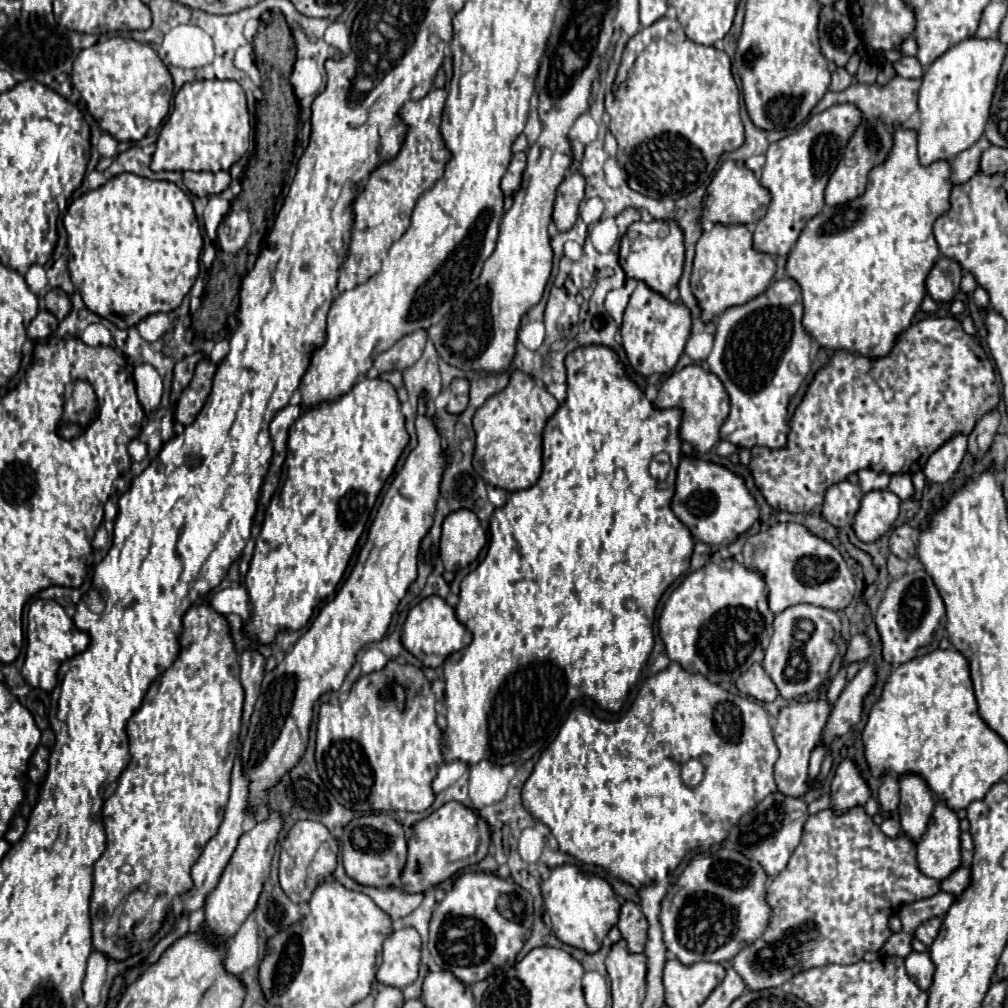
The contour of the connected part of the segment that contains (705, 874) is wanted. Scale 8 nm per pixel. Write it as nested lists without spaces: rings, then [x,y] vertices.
[[[719,848],[711,854],[697,854],[661,902],[659,922],[667,950],[687,966],[701,960],[731,960],[745,946],[753,944],[765,930],[765,924],[769,924],[771,912],[769,904],[765,904],[767,878],[761,864],[749,860],[743,852]]]

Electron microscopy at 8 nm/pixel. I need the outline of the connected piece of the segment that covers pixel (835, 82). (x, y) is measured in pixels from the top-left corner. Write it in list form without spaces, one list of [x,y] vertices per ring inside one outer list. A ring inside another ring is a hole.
[[[837,68],[835,72],[833,72],[833,78],[831,78],[831,90],[835,90],[835,92],[841,92],[841,90],[845,90],[849,84],[853,82],[853,76],[845,70],[845,68]]]

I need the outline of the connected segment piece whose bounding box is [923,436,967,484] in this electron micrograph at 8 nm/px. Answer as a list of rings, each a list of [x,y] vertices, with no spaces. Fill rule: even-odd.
[[[953,436],[949,444],[943,444],[941,448],[937,448],[937,452],[933,452],[933,456],[929,456],[923,468],[927,480],[939,484],[947,482],[951,474],[959,468],[965,452],[967,452],[967,436]]]

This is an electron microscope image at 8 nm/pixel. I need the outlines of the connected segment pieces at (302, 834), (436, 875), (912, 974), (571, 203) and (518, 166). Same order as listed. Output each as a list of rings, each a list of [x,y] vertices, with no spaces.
[[[299,820],[287,838],[281,842],[281,860],[279,860],[279,882],[283,892],[295,902],[307,902],[313,894],[313,890],[325,880],[327,874],[331,874],[337,866],[337,854],[339,846],[335,836],[321,824],[313,820]]]
[[[447,802],[419,824],[415,824],[409,838],[409,856],[401,872],[401,888],[405,892],[425,892],[429,886],[435,886],[459,870],[477,864],[485,858],[491,842],[489,824],[481,820],[479,812],[463,806],[461,802]]]
[[[911,952],[907,958],[905,958],[905,968],[907,968],[907,974],[909,978],[921,988],[921,990],[929,990],[929,984],[933,982],[933,972],[935,972],[935,966],[931,962],[931,958],[927,954],[921,954],[921,952]]]
[[[571,174],[559,184],[553,208],[553,222],[559,232],[565,232],[575,224],[583,192],[585,192],[585,178],[581,174]]]
[[[517,152],[511,158],[511,164],[501,180],[501,190],[505,194],[505,198],[513,198],[519,190],[521,190],[521,176],[527,164],[527,154],[525,152]]]

